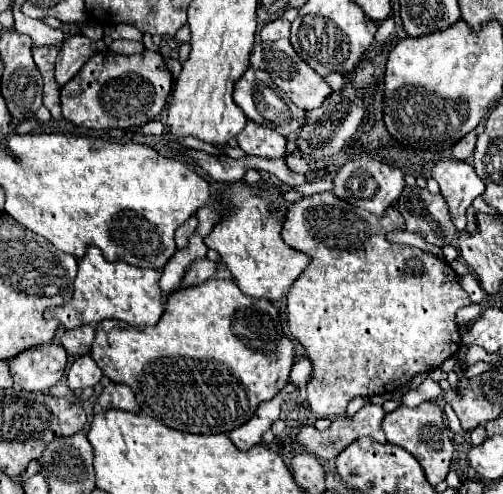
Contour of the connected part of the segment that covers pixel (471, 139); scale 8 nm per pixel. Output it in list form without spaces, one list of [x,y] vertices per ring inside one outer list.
[[[471,131],[469,135],[465,135],[465,139],[461,139],[455,147],[453,147],[453,157],[461,159],[461,161],[469,161],[475,149],[475,141],[477,141],[477,133]]]

